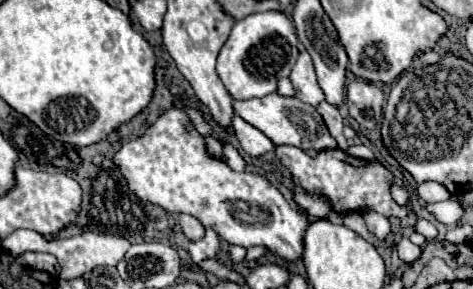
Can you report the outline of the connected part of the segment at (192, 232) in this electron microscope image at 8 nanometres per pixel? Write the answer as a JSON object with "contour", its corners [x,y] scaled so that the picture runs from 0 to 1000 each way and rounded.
{"contour":[[[387,737],[383,751],[378,751],[378,772],[383,772],[383,785],[387,785],[387,806],[404,827],[404,834],[416,834],[416,827],[425,827],[429,813],[433,813],[433,785],[416,765],[416,751],[408,751],[408,744],[395,744],[395,737]]]}

